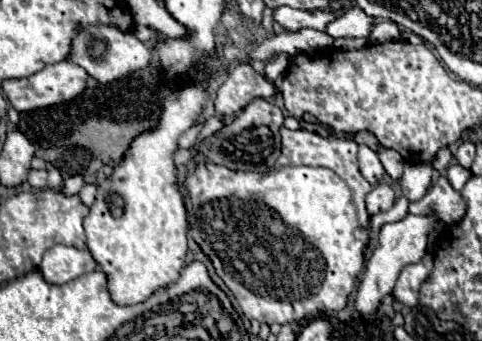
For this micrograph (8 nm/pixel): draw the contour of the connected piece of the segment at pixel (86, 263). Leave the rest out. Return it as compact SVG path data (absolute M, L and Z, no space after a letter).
M57 244L43 254L43 262L39 270L51 284L65 284L73 278L79 278L87 272L93 272L97 262L87 250L79 250L73 246Z

